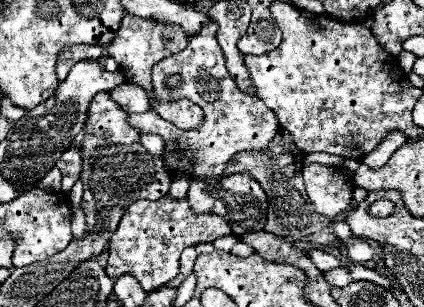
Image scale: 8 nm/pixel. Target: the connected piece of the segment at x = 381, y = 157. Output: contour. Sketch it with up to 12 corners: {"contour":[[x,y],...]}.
{"contour":[[392,133],[362,163],[380,169],[398,147],[406,143],[404,135]]}

